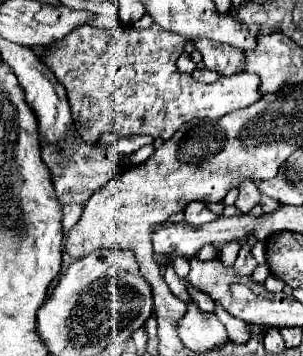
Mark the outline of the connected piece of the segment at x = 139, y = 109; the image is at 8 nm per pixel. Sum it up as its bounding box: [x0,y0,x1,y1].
[40,23,260,145]

